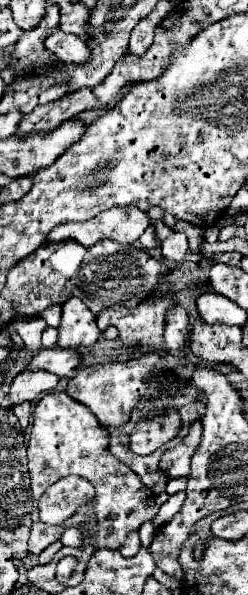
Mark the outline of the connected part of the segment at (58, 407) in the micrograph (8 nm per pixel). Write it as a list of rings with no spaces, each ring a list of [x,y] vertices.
[[[48,392],[34,408],[34,424],[28,444],[28,472],[32,480],[30,490],[34,504],[50,484],[70,474],[86,478],[96,490],[96,498],[84,504],[84,508],[78,508],[76,514],[66,520],[66,526],[48,526],[40,522],[36,512],[32,512],[32,532],[28,540],[28,550],[32,554],[40,554],[48,544],[56,542],[64,528],[82,524],[88,512],[94,512],[98,520],[98,534],[92,538],[96,548],[112,548],[126,558],[140,550],[142,544],[138,538],[138,528],[144,520],[152,520],[158,512],[154,494],[126,464],[108,452],[108,436],[100,428],[96,416],[92,416],[84,404],[72,400],[66,392]]]

